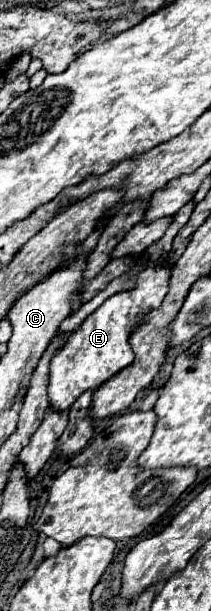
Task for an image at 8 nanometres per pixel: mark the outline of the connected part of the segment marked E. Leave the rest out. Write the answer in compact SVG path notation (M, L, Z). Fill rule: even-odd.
M156 267L146 269L138 275L136 287L128 293L116 293L106 299L68 339L68 343L52 357L50 363L50 385L48 385L48 399L50 409L54 411L68 411L72 403L84 391L96 391L102 381L108 381L118 371L128 367L134 361L134 351L130 347L132 331L144 323L146 313L158 309L162 297L166 295L170 279L170 267Z

